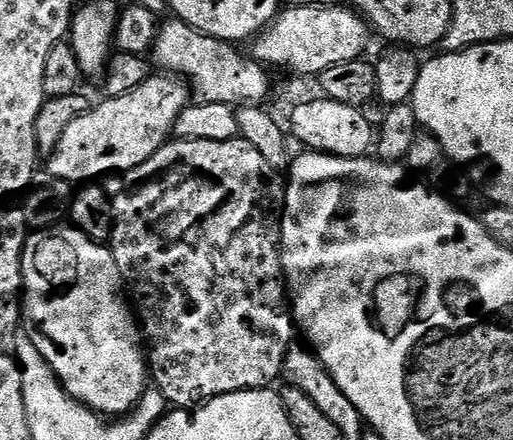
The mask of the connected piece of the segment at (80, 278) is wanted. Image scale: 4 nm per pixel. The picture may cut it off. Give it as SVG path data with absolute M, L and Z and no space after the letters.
M73 224L31 233L22 253L22 317L24 332L36 344L36 352L44 356L62 387L77 402L99 416L126 416L142 401L146 382L148 386L148 354L136 315L124 297L116 260L103 243L93 242Z

